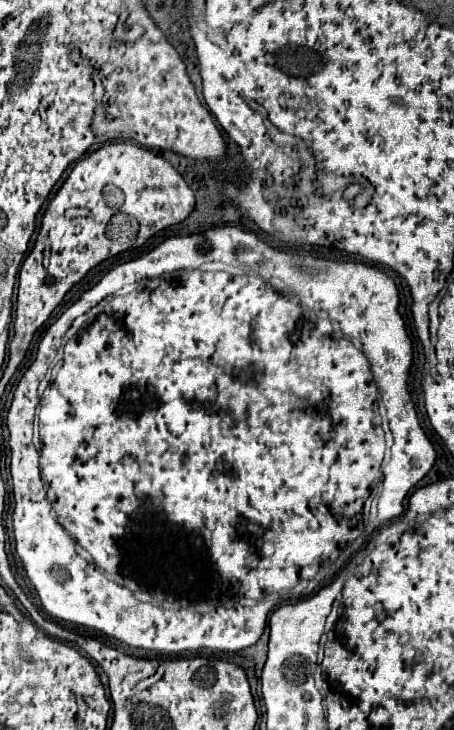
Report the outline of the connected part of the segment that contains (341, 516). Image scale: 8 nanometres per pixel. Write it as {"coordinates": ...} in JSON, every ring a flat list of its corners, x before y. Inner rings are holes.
{"coordinates":[[231,225,189,237,169,237,147,255,111,269,93,289,85,291,81,299,73,303,63,313,63,317,47,329,39,343,35,361,16,387,15,399,7,415,10,474,15,500,15,549,25,565,27,577,41,597,43,607,53,617,93,627,109,637,115,637,117,641,139,649,181,653,205,647,211,651,237,652,255,645,263,635,269,611,277,603,298,600,307,590,314,592,321,583,331,579,331,569,341,549,361,533,361,517,367,499,371,497,367,523,367,537,370,539,375,527,378,529,385,521,391,521,403,513,403,499,407,497,409,489,415,487,435,463,435,449,419,425,413,401,407,391,407,375,413,355,403,319,397,313,397,305,399,293,393,279,375,267,351,261,325,261,313,255,301,255,297,251,277,251,263,243,255,233],[371,373,379,387,378,396],[379,413,387,414,389,429,395,439,391,447,391,459,385,463,383,470,381,463,383,465,386,441],[35,422,39,422,39,452,32,441],[109,576,117,577,117,583,111,581]]}

